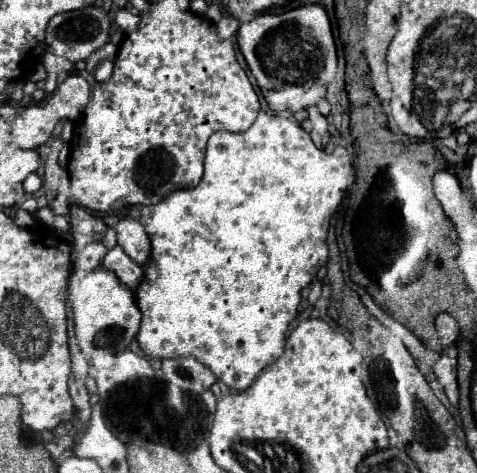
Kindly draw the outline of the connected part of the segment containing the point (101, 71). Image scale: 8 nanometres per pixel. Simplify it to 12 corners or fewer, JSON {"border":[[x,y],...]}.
{"border":[[103,60],[95,70],[97,82],[113,72],[113,60]]}

